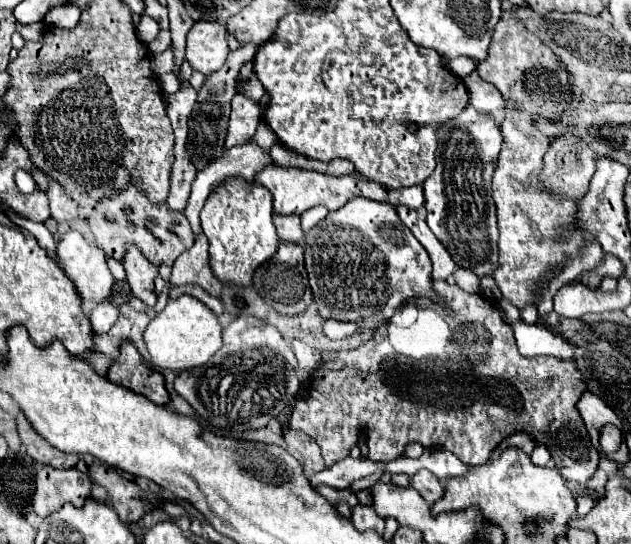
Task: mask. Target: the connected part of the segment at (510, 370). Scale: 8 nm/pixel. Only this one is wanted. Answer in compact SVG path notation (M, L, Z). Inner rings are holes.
M433 281L433 287L451 307L451 315L427 299L411 301L419 309L419 318L414 326L403 329L393 321L387 321L387 325L383 323L381 329L377 329L377 335L365 343L365 367L361 367L361 371L349 371L349 367L313 371L309 395L307 399L299 399L295 403L289 427L303 431L317 441L327 467L349 455L349 449L357 443L359 427L367 429L369 461L401 457L409 443L421 443L425 449L447 449L469 465L483 465L489 459L495 435L509 437L513 433L527 433L535 443L549 445L551 459L565 479L585 485L599 463L599 453L591 445L583 419L575 409L575 403L585 391L585 383L581 377L577 377L579 371L573 367L573 363L549 355L523 357L517 351L511 325L501 317L497 307L493 307L481 295L469 295L457 285L447 285L445 281ZM529 411L549 413L541 421L531 419Z

